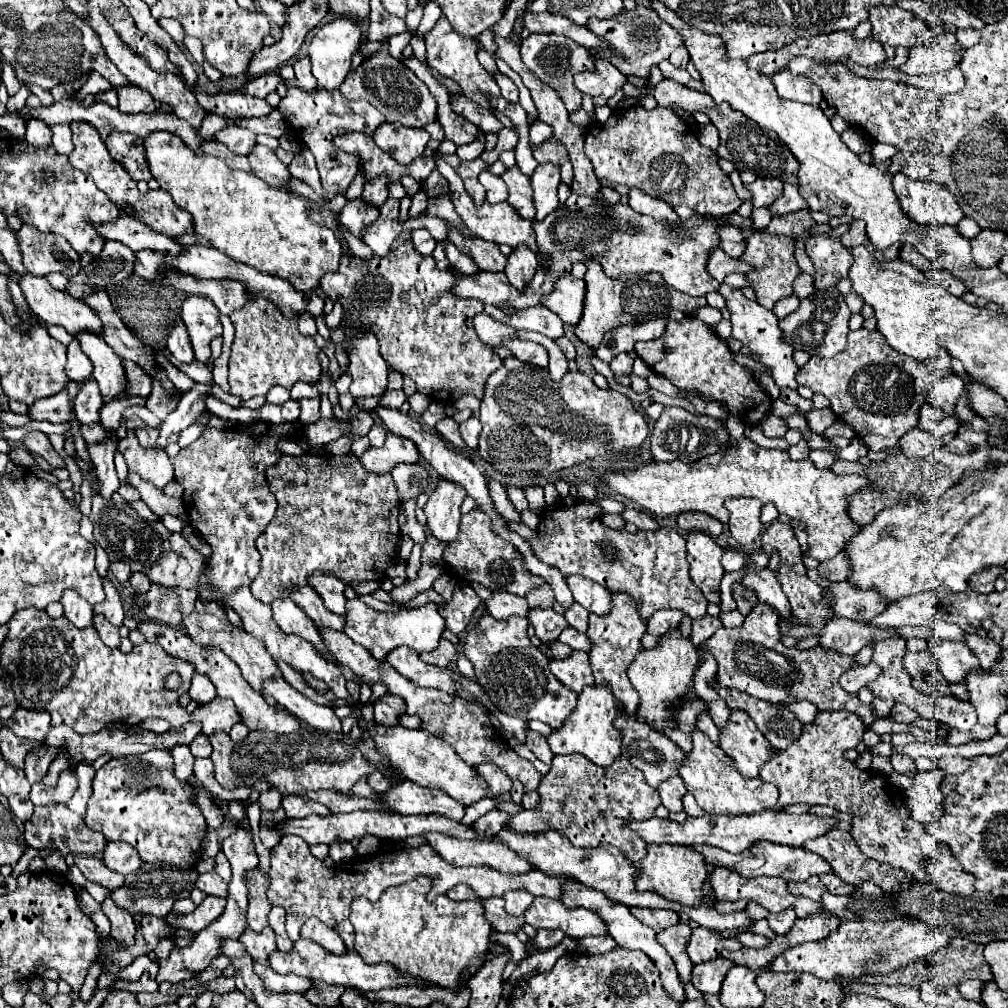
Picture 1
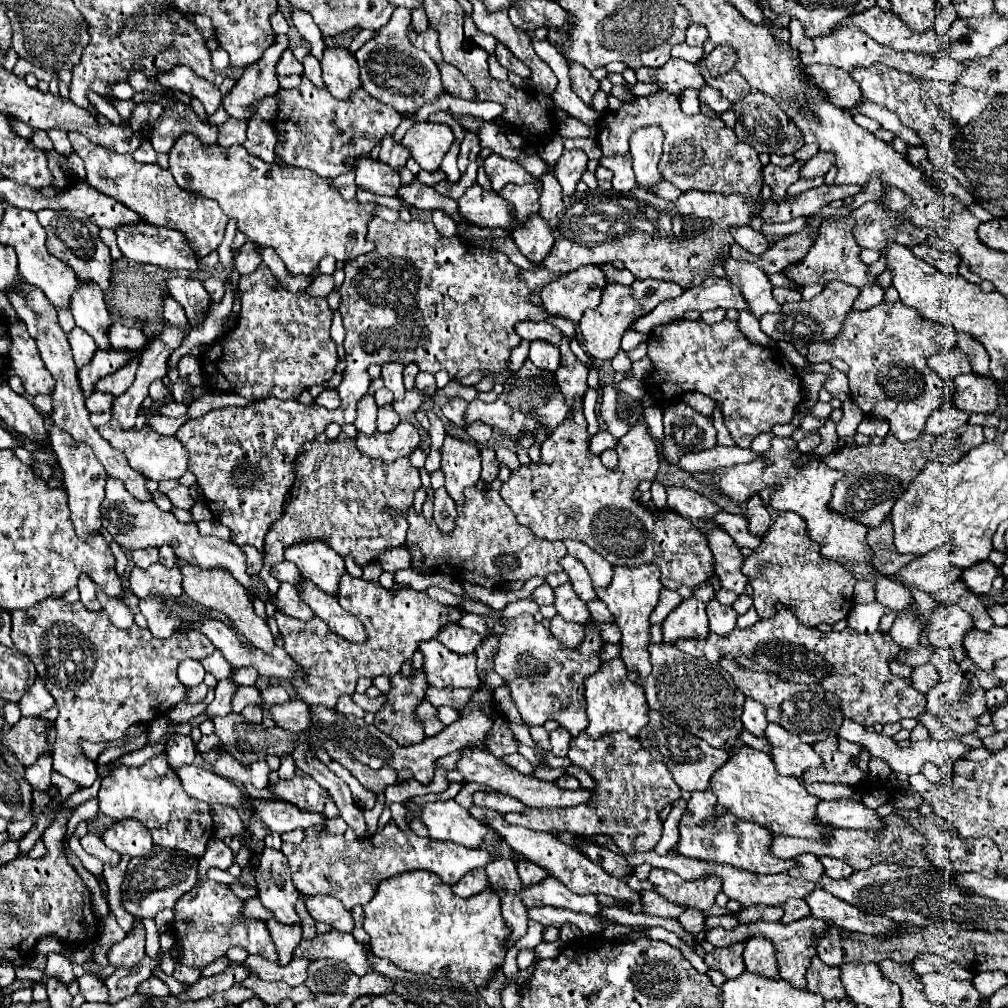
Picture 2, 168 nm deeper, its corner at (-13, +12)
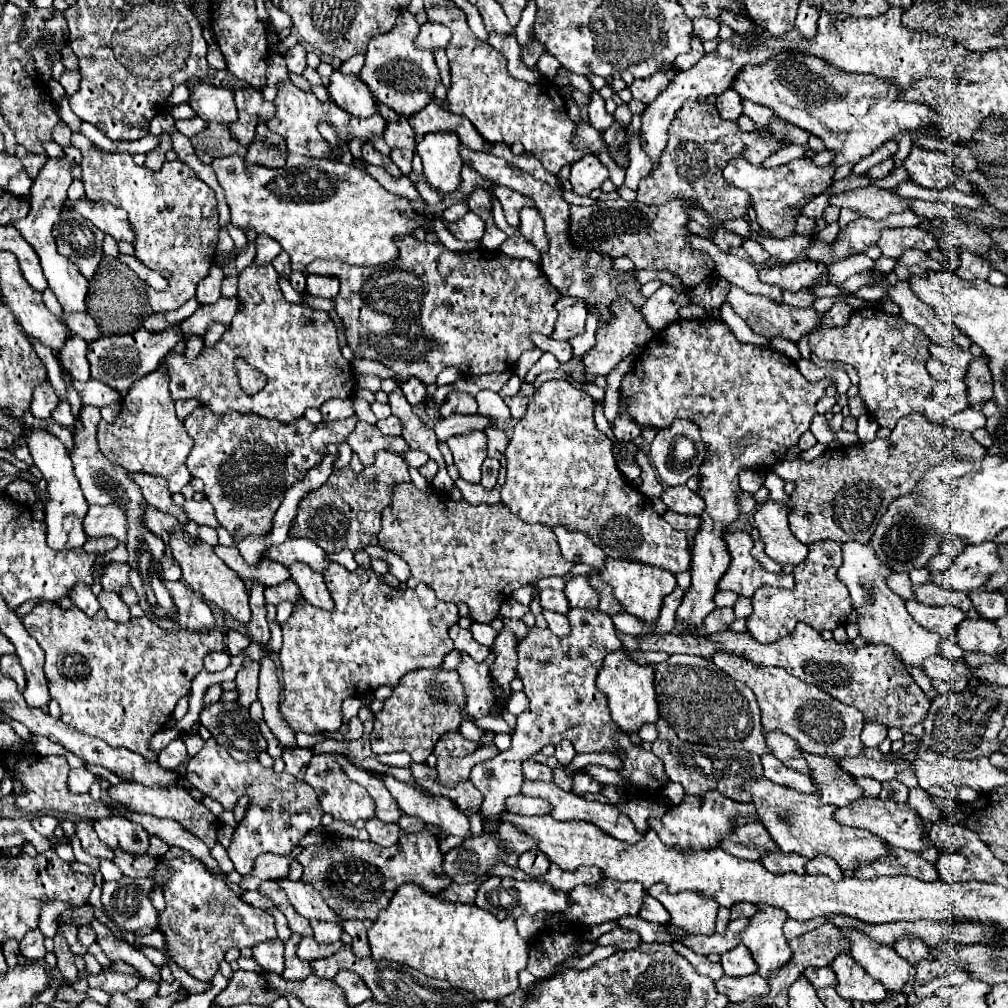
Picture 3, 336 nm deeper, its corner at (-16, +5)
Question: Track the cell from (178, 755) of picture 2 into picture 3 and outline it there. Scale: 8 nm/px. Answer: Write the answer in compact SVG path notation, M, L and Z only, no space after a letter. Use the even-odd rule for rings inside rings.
M182 739L172 741L158 755L158 763L164 765L164 769L172 769L172 771L178 769L186 759L188 759L188 753L186 753L186 745L182 743Z

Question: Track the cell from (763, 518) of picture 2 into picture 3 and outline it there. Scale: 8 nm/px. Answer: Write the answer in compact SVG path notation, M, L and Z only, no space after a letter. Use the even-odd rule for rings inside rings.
M766 501L754 513L754 525L758 527L766 545L766 555L778 563L798 565L808 555L808 547L792 535L788 527L790 507L788 503Z

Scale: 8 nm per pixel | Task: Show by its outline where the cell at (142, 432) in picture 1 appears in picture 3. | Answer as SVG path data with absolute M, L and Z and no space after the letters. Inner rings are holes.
M186 399L186 401L176 401L176 415L184 421L186 419L186 415L190 413L190 409L192 407L198 407L200 405L200 401L198 399Z

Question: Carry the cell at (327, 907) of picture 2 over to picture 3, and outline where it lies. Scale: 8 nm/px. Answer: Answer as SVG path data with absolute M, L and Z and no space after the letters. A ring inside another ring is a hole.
M286 877L282 879L274 879L288 895L292 907L306 919L316 919L316 921L340 921L336 917L336 913L332 913L332 909L328 909L328 905L324 903L324 899L320 897L320 893L316 893L316 889L312 885L306 885L304 881L290 881Z

